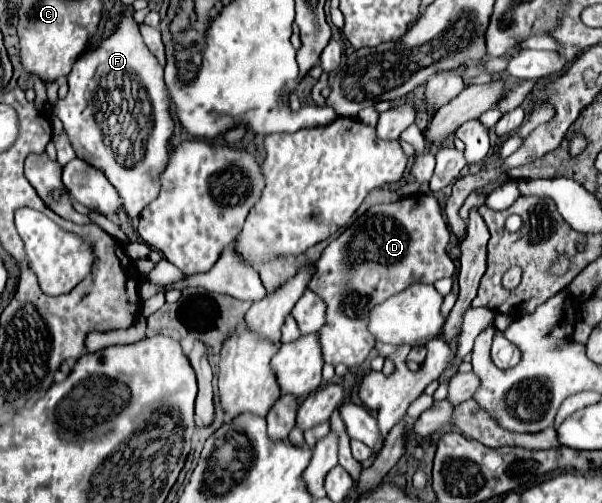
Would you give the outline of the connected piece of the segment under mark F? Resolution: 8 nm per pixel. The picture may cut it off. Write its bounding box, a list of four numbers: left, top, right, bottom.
[51,17,173,219]

